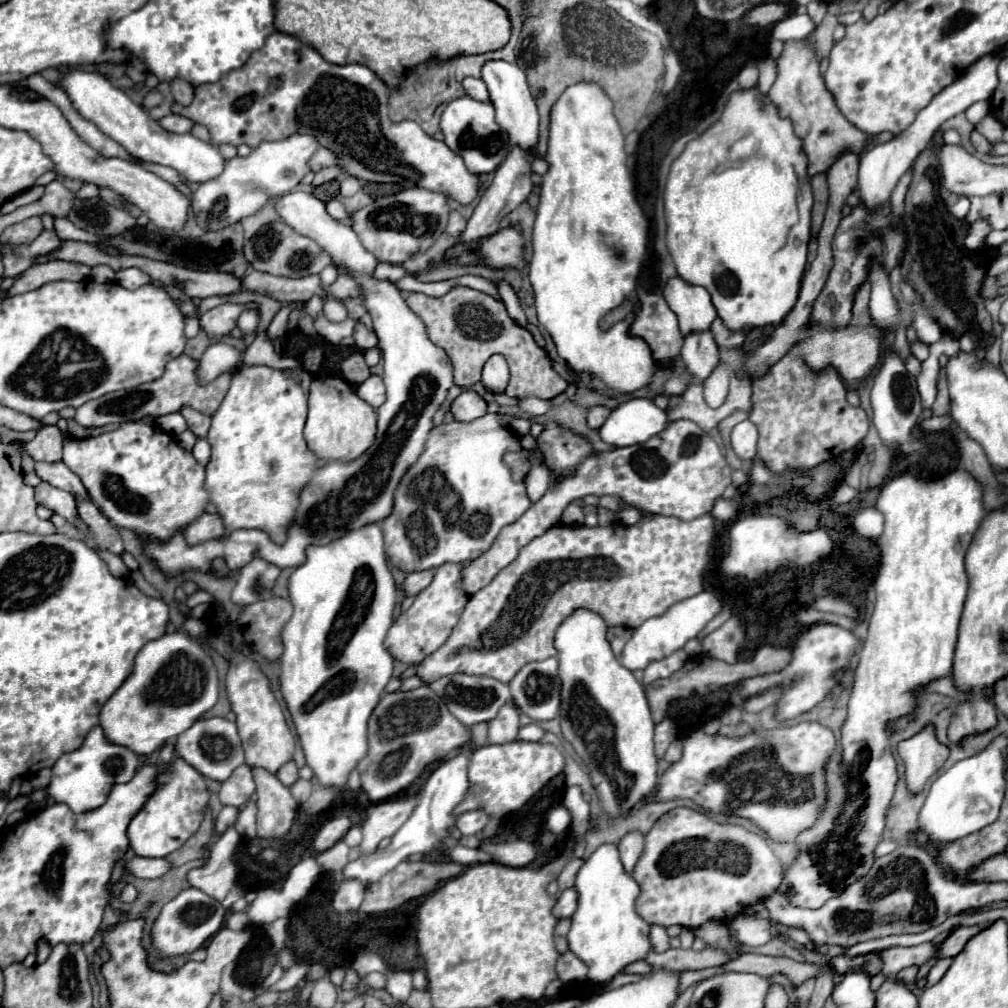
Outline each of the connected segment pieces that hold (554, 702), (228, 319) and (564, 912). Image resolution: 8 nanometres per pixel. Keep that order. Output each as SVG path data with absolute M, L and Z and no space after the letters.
M548 657L524 665L510 681L516 707L534 721L550 721L560 711L558 659Z
M224 303L218 305L210 311L206 311L200 317L200 327L210 335L210 337L218 337L218 335L228 335L234 327L236 327L236 319L242 311L242 305L232 305L232 303Z
M566 889L562 891L556 907L554 907L554 915L558 919L562 917L572 917L572 913L576 911L576 905L578 905L578 897L576 897L576 889Z

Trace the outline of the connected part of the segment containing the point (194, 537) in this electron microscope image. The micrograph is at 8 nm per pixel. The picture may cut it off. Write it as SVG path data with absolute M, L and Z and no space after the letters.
M202 513L196 521L192 521L186 527L186 539L192 545L214 539L214 537L222 537L224 533L226 533L226 527L218 513Z

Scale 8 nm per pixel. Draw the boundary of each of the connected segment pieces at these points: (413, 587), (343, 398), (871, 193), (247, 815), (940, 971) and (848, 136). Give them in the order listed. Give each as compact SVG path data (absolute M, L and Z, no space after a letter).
M434 569L408 573L408 577L406 577L406 581L404 581L404 591L406 591L406 595L418 595L422 589L426 589L426 587L430 585L432 577L434 577Z
M316 377L310 385L308 419L304 437L310 451L324 461L354 461L364 455L376 439L376 409L362 401L348 381L338 377Z
M988 55L982 57L980 61L972 63L952 85L948 85L948 89L942 89L928 107L924 107L918 115L916 121L900 135L896 135L892 141L876 145L874 149L866 151L860 157L860 173L858 173L858 191L862 197L862 203L866 207L876 207L880 203L886 203L892 195L892 189L896 187L898 179L902 177L902 173L914 163L914 159L928 147L928 143L932 141L934 133L940 129L940 125L944 121L948 121L950 117L966 111L972 103L982 101L982 99L990 99L996 85L998 85L998 55Z
M250 801L244 809L240 809L240 815L236 819L236 827L238 827L238 831L240 831L242 837L252 839L256 835L254 823L256 823L256 803Z
M940 959L940 961L930 969L930 973L928 973L928 987L936 985L936 983L944 977L944 973L948 971L950 965L952 965L952 959Z
M794 41L794 43L786 43L784 45L784 53L780 55L778 59L778 73L780 73L780 79L776 77L770 93L768 93L768 99L778 107L778 113L780 117L784 119L790 119L792 125L794 125L794 133L800 137L802 141L802 149L804 149L804 155L808 157L808 175L818 175L818 173L824 173L832 163L834 159L840 155L840 151L862 151L862 147L866 145L866 141L870 139L866 133L862 133L860 129L856 129L842 113L840 109L836 109L836 101L832 97L832 93L828 93L826 85L824 85L824 79L820 75L820 69L818 69L818 57L814 55L812 49L806 47L806 41Z

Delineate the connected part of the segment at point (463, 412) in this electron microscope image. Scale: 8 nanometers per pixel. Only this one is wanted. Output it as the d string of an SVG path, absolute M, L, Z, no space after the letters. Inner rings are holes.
M470 389L470 391L460 393L454 399L450 411L454 413L456 421L472 421L486 415L486 401L476 391Z

